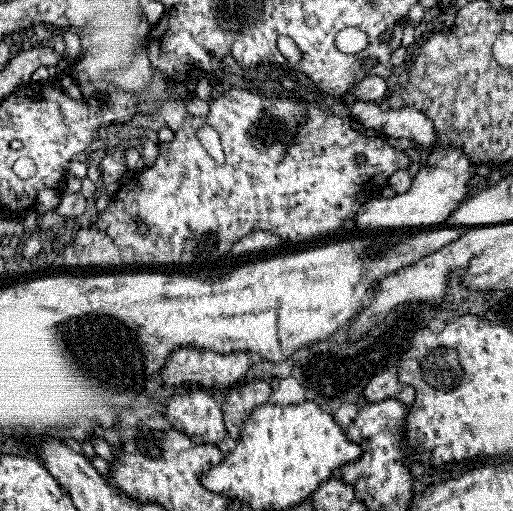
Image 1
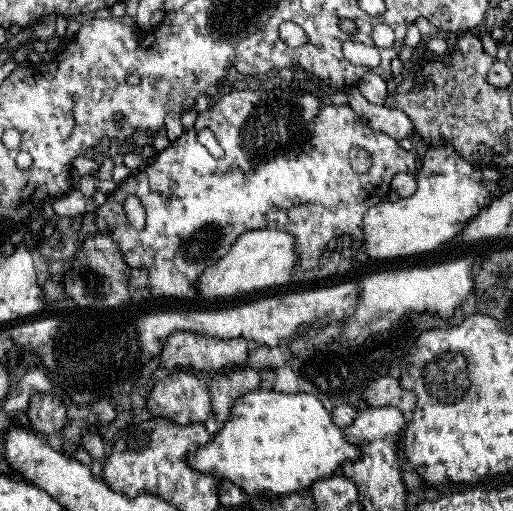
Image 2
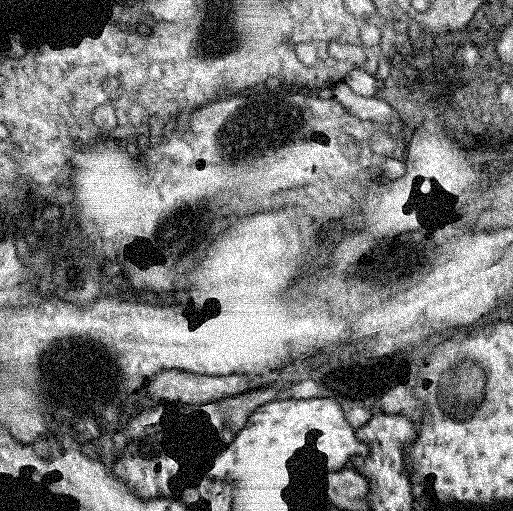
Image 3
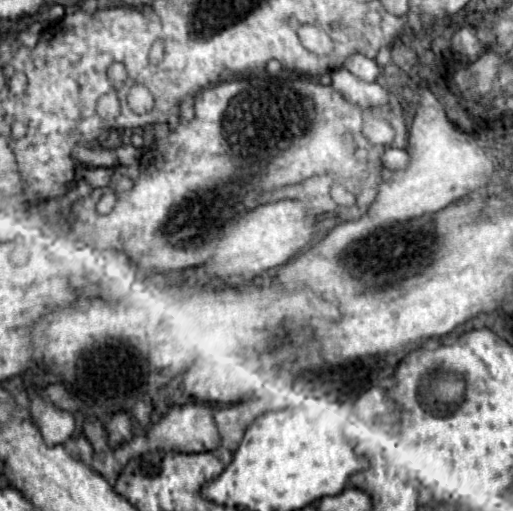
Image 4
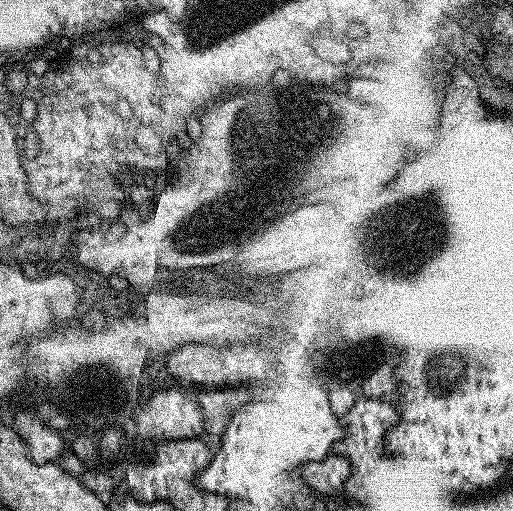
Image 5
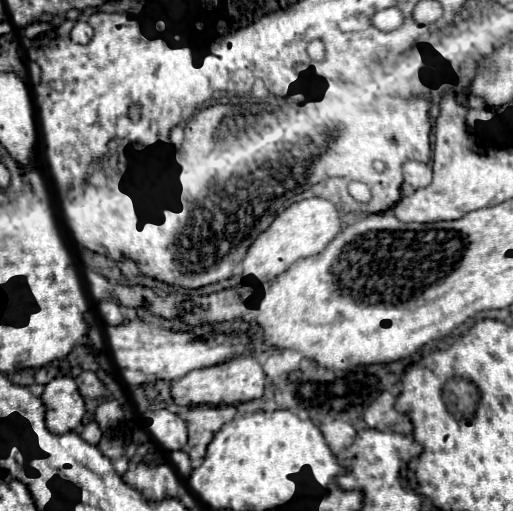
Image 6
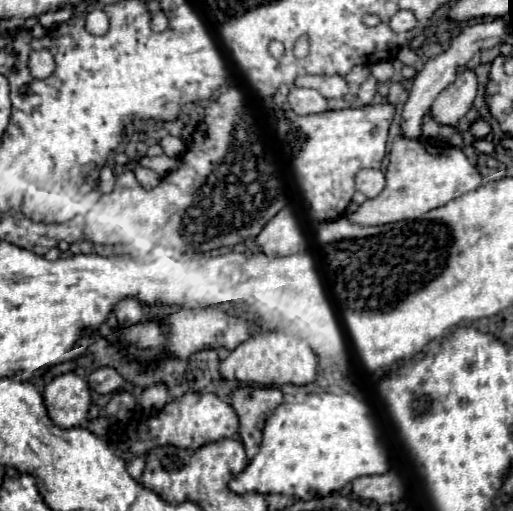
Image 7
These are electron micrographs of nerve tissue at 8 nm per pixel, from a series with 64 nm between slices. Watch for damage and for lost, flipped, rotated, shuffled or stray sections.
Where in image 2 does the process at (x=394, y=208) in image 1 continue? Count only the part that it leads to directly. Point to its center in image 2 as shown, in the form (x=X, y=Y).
(x=450, y=191)

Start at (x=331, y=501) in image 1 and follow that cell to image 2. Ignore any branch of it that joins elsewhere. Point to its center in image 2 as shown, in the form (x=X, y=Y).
(x=337, y=499)

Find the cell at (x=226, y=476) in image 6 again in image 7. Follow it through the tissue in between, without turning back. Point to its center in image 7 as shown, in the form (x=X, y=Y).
(x=316, y=446)

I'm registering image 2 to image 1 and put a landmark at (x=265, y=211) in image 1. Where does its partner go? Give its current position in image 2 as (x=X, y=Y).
(x=263, y=210)

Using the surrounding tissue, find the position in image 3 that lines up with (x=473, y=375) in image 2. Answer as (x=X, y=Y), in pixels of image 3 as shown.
(x=487, y=388)

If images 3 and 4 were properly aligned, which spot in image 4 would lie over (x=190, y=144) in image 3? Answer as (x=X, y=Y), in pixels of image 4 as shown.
(x=197, y=131)

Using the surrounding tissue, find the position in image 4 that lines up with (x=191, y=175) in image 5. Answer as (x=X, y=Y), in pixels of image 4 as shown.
(x=178, y=158)

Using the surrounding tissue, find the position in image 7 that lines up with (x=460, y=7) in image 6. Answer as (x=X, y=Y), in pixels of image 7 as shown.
(x=435, y=18)

